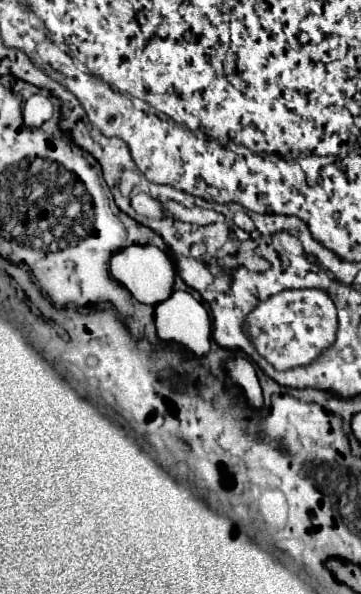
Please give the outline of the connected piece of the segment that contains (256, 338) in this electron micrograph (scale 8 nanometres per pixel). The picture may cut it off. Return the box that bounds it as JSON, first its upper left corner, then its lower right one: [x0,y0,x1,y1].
[245,289,337,371]

